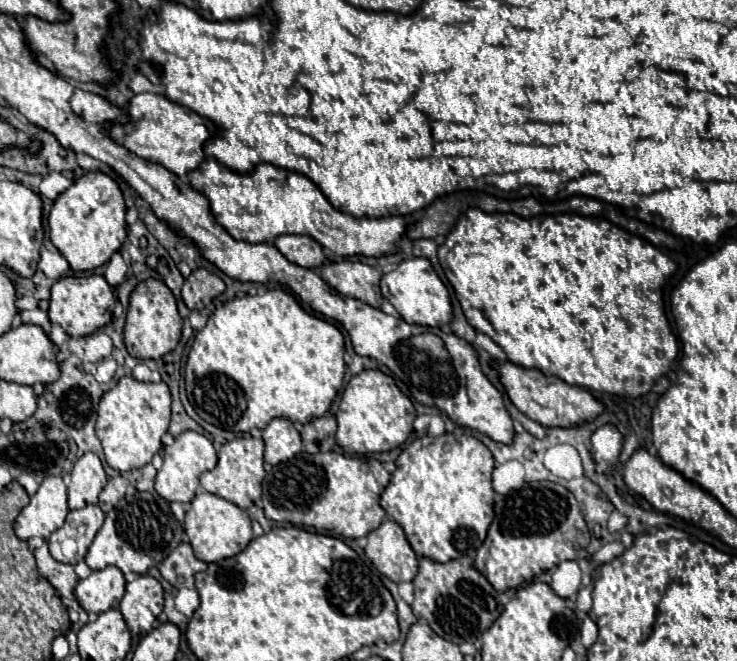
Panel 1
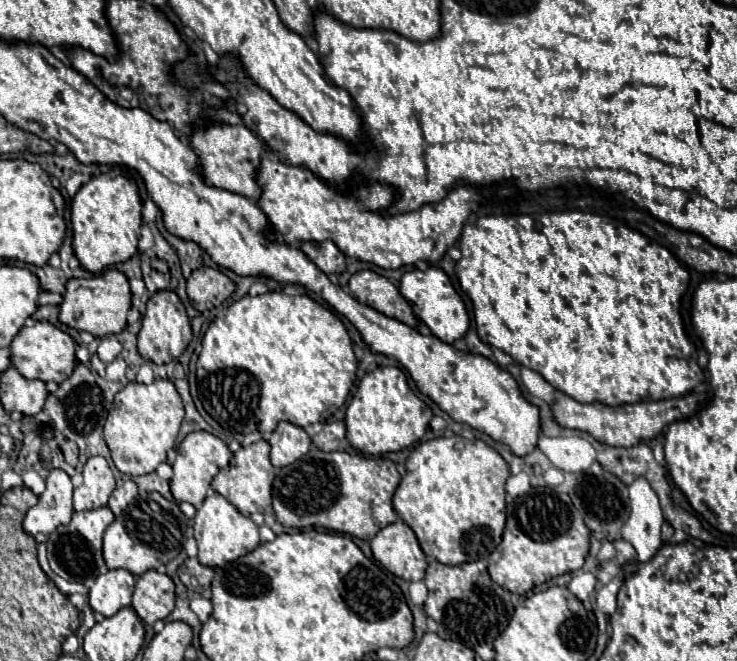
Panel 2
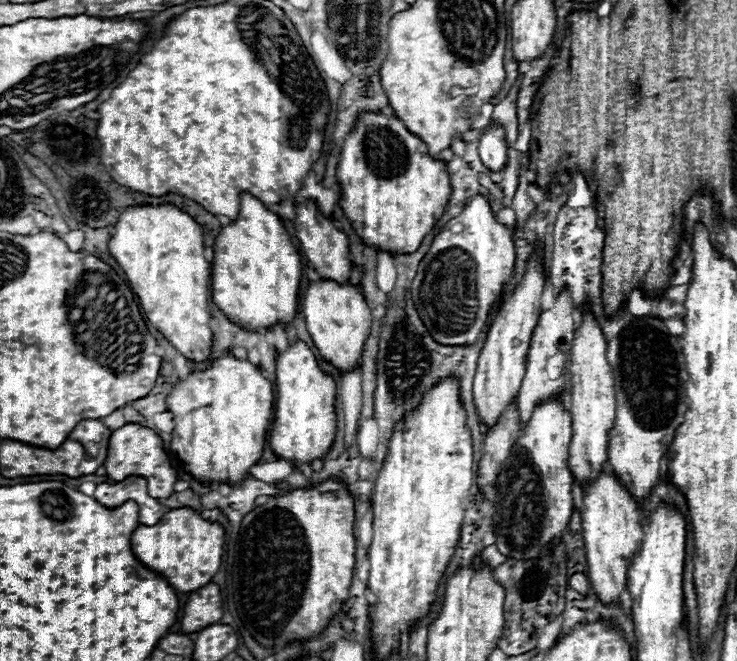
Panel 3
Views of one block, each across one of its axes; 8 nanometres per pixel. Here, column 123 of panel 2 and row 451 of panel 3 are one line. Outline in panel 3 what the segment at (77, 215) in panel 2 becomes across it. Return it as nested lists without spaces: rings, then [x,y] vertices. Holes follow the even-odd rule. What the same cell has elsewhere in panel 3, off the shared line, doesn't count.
[[[222,356],[212,362],[206,370],[188,374],[186,382],[176,382],[168,396],[168,410],[174,414],[174,432],[170,440],[170,452],[184,464],[184,472],[202,484],[242,484],[250,468],[258,464],[266,440],[266,432],[272,416],[274,392],[264,372],[252,366],[248,360],[236,360]]]

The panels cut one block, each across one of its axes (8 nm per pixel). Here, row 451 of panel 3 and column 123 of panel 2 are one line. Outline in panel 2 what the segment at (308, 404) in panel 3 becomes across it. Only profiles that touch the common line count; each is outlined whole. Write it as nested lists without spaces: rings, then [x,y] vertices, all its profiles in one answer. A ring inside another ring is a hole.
[[[104,270],[102,274],[96,274],[92,278],[72,278],[68,280],[64,300],[60,304],[60,322],[76,328],[86,330],[96,338],[120,334],[126,326],[128,310],[132,308],[132,292],[130,284],[124,272],[120,270]]]

